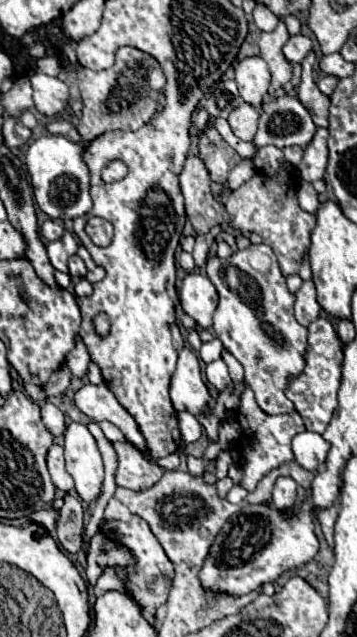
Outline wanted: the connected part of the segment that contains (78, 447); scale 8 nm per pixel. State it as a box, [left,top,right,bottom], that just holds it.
[64,422,104,502]

